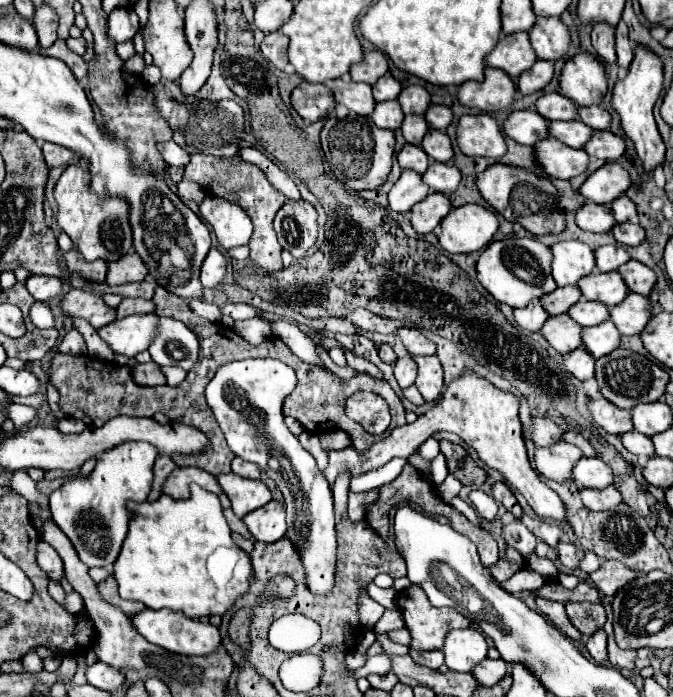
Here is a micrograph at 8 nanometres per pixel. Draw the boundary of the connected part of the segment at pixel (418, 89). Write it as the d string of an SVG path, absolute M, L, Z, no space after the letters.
M414 84L414 86L408 86L400 92L398 102L402 104L402 110L406 114L424 114L426 108L430 106L430 94L426 92L424 86Z

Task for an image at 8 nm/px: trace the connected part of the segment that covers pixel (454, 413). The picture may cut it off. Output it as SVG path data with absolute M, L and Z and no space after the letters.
M466 370L446 386L444 394L434 404L434 408L430 408L426 414L418 416L418 420L414 424L394 428L390 432L390 436L376 442L362 456L354 448L330 450L328 452L330 464L324 468L324 476L328 478L330 484L334 484L340 468L348 468L352 472L352 476L366 474L370 470L376 470L376 468L384 466L392 458L408 458L434 432L448 430L448 432L456 432L468 446L472 446L488 466L500 470L506 484L518 488L540 518L544 518L544 520L552 518L554 522L566 522L566 512L564 512L562 500L558 498L558 494L552 488L548 488L540 480L536 470L530 466L518 408L520 408L520 400L512 392L500 390L492 382L488 382L486 378L478 376L476 372Z

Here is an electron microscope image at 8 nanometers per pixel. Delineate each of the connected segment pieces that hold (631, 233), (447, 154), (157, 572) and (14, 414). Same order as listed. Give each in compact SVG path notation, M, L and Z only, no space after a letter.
M626 222L626 224L616 224L612 228L612 236L620 242L620 244L626 244L626 246L638 246L644 238L646 238L646 232L640 224L632 224L632 222Z
M428 130L428 134L422 140L422 150L432 160L438 160L438 162L450 162L450 158L454 156L448 134L444 134L440 130Z
M194 484L194 494L192 494L188 500L174 500L172 496L162 494L162 496L160 496L158 500L154 500L154 502L148 502L148 500L144 500L144 502L128 502L128 508L130 508L130 514L132 514L130 524L128 524L130 530L128 530L128 536L126 536L126 540L124 540L124 544L122 544L122 550L120 550L120 554L118 554L116 562L114 562L114 578L118 580L120 596L122 596L122 598L126 598L126 600L138 600L138 602L142 602L144 606L148 606L148 608L152 608L152 610L168 608L168 610L172 610L172 612L182 612L182 614L188 616L188 618L202 618L202 616L212 616L212 614L220 614L220 616L222 616L222 614L236 602L236 598L238 598L240 594L248 592L248 586L250 586L250 584L248 584L248 578L252 576L252 564L250 564L248 554L246 554L244 550L236 548L236 544L232 542L230 528L228 528L228 524L226 524L226 518L224 518L224 514L222 514L222 506L220 506L220 500L218 500L216 494L212 494L212 492L208 492L208 490L204 490L204 488L200 488L200 486Z
M12 404L10 408L6 408L10 420L14 422L16 428L26 428L26 424L30 424L36 418L36 410L30 406L22 406L22 404Z

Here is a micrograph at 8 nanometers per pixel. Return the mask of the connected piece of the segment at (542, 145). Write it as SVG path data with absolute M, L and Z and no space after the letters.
M546 138L536 142L536 160L548 178L570 180L588 170L590 156L584 150L576 150L566 146L556 138Z

